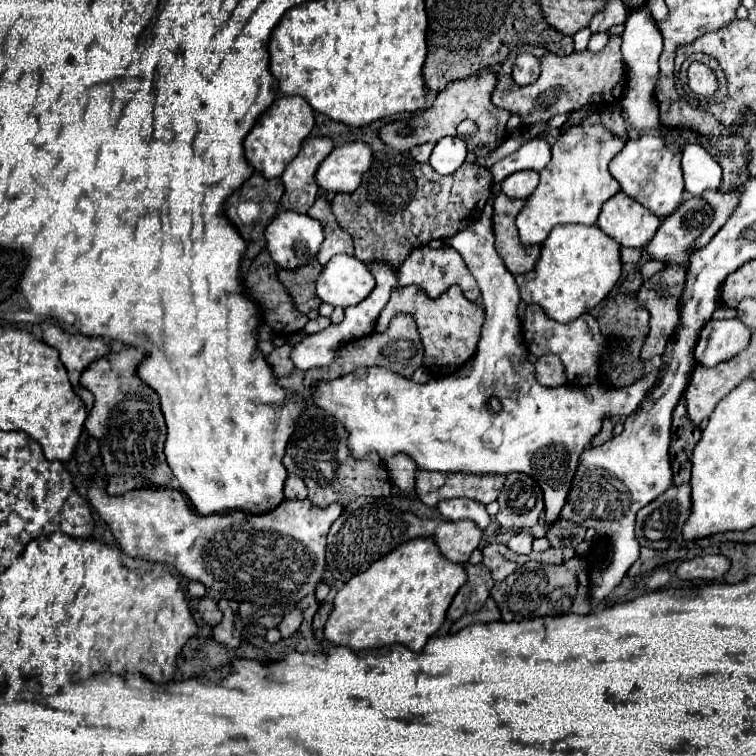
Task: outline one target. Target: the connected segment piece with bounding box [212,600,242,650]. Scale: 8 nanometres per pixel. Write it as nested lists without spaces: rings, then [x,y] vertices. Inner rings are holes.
[[[220,600],[218,606],[220,606],[224,618],[222,618],[222,622],[212,630],[212,632],[214,632],[214,640],[220,642],[220,644],[224,644],[224,646],[232,646],[232,650],[236,650],[236,648],[242,644],[242,642],[236,638],[236,632],[234,632],[236,614],[234,614],[234,610],[230,608],[228,600]]]

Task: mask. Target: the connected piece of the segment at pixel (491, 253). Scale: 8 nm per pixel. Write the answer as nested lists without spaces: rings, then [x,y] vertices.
[[[488,202],[480,218],[460,234],[444,240],[448,246],[460,252],[470,274],[480,286],[482,300],[486,306],[486,322],[482,328],[482,338],[477,350],[468,360],[468,372],[456,372],[446,378],[428,380],[426,384],[416,384],[412,378],[404,378],[386,368],[360,368],[336,380],[316,382],[310,390],[310,404],[322,408],[328,416],[342,422],[348,432],[348,450],[352,458],[362,460],[370,452],[378,452],[386,462],[396,454],[408,454],[420,470],[436,472],[468,472],[468,474],[502,474],[508,472],[526,472],[534,476],[542,490],[546,502],[546,520],[548,524],[560,516],[560,510],[566,502],[568,486],[578,466],[582,450],[590,444],[592,436],[600,432],[604,416],[630,416],[642,402],[642,398],[654,388],[658,378],[658,368],[654,366],[642,378],[638,378],[628,388],[602,390],[598,384],[588,388],[576,386],[558,386],[544,388],[534,378],[534,366],[528,362],[526,344],[522,338],[522,324],[518,318],[520,292],[514,276],[504,266],[502,258],[494,248],[494,230],[492,230],[492,204]]]

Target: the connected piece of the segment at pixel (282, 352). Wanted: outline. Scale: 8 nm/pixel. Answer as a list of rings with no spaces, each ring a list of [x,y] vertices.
[[[282,344],[272,354],[266,356],[268,362],[274,366],[274,374],[278,374],[278,378],[284,378],[294,370],[294,364],[290,360],[290,352],[292,352],[292,344]]]

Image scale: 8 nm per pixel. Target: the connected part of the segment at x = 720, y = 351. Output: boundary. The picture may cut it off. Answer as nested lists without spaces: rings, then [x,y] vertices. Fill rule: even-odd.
[[[710,320],[700,332],[694,356],[696,362],[714,368],[748,348],[752,332],[738,320]]]

